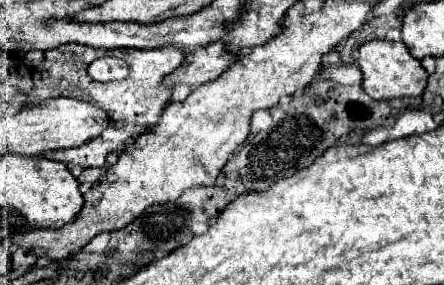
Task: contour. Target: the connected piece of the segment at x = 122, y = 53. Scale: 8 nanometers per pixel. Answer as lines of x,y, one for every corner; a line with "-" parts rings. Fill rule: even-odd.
63,44
61,48
53,48
45,52
45,60
31,70
33,78
33,92
29,94
29,104
39,104
47,98
55,96
67,96
67,98
77,98
77,100
87,100
89,104
95,104
97,108
103,108
107,112
107,128
103,130
103,136
97,136
91,140
91,144
83,144
83,148
67,148
59,152
47,152
41,154
43,158
53,158
57,162
71,166
81,166
81,168
101,168
105,164
105,158
109,152
119,152
131,138
135,140
143,132
147,132
151,126
157,124
157,120
163,114
163,108
171,96
171,88
163,84
163,78
177,70
183,64
185,52
173,46
159,48
159,50
103,50
103,48
89,48
81,44
-
101,56
115,56
123,58
129,64
129,76
121,82
95,82
87,74
87,66
101,58

